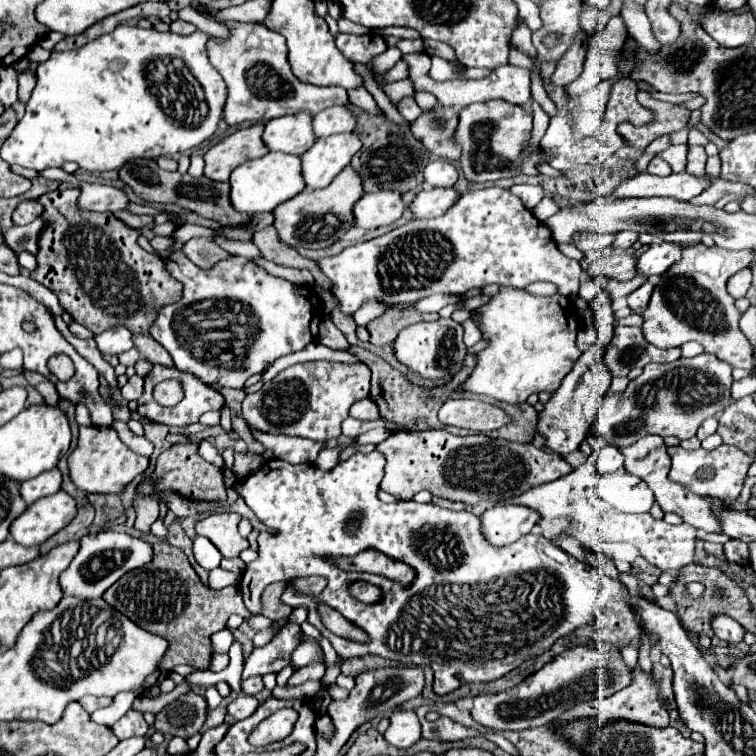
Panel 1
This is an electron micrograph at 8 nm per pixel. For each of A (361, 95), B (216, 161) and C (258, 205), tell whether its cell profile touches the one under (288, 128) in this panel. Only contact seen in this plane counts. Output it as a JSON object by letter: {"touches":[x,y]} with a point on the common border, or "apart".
{"A":"apart","B":{"touches":[262,138]},"C":{"touches":[286,152]}}

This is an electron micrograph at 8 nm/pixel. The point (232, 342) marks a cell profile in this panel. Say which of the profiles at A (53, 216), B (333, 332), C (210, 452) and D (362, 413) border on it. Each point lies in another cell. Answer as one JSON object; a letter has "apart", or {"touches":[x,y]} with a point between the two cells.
{"A":{"touches":[167,303]},"B":{"touches":[318,327]},"C":"apart","D":"apart"}

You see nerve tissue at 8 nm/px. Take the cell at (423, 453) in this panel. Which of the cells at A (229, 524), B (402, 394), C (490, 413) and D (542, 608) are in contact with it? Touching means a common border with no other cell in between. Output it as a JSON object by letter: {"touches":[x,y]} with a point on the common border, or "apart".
{"A":"apart","B":{"touches":[418,430]},"C":{"touches":[476,432]},"D":{"touches":[383,467]}}

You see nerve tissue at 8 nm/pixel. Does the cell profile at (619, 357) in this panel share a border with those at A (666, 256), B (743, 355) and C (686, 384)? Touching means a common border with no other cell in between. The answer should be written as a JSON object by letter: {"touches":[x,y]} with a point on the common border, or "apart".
{"A":"apart","B":{"touches":[652,343]},"C":{"touches":[661,362]}}

